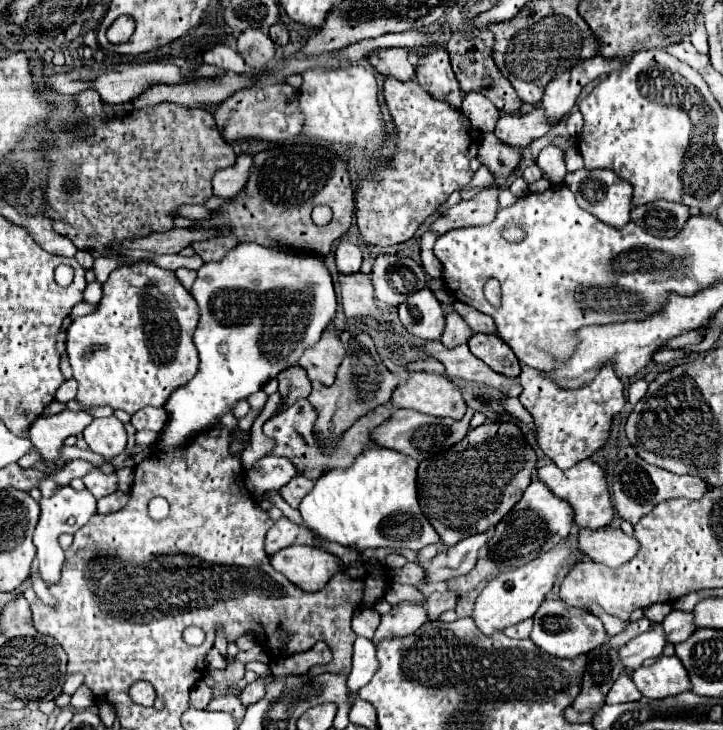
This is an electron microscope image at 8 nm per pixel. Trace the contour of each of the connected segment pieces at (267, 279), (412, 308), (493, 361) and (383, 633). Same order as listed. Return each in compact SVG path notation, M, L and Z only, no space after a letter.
M239 244L223 260L203 264L197 270L197 280L191 288L191 296L201 310L201 318L193 336L201 362L195 378L173 390L165 404L169 422L159 438L163 452L179 450L183 448L183 444L191 442L193 436L219 426L225 414L233 414L233 408L239 400L245 400L251 394L259 392L279 372L295 366L301 354L317 344L323 330L335 318L337 308L331 274L321 258L311 254L263 248L259 244Z
M423 288L399 304L401 324L421 340L439 340L445 328L441 304L429 288Z
M473 334L467 342L473 356L503 376L519 376L519 362L513 350L493 334Z
M409 602L397 604L397 606L393 606L393 610L389 614L385 614L381 618L381 624L375 630L375 636L371 642L375 646L379 646L381 640L385 640L389 636L405 638L405 636L413 634L425 622L427 622L427 616L425 616L423 604L409 604Z

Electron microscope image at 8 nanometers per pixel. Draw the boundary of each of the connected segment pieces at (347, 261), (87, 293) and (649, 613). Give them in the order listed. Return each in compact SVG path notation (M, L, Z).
M341 242L335 250L335 262L337 262L337 270L341 274L357 274L361 268L361 262L363 262L361 248L351 242Z
M95 282L87 284L87 288L83 290L83 300L85 302L91 302L91 304L99 304L101 302L101 296L103 296L103 286Z
M663 602L663 604L653 604L653 606L649 606L649 608L645 610L645 616L647 616L649 620L661 622L669 612L671 612L671 604Z

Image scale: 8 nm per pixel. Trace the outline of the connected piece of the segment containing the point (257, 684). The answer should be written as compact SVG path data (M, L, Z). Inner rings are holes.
M258 677L254 682L243 688L239 700L241 700L243 704L247 704L247 706L249 706L249 704L255 704L257 700L261 700L261 698L267 694L266 684L266 678Z

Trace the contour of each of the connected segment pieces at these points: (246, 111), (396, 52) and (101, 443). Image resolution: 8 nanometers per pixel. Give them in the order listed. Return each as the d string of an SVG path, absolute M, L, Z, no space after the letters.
M263 84L237 90L227 100L223 100L215 112L215 126L227 144L243 140L263 140L263 142L285 142L301 132L301 112L297 112L297 90L289 84Z
M389 48L387 52L375 52L369 56L369 64L383 76L395 76L397 80L415 80L415 66L401 48Z
M115 416L95 418L83 430L83 436L85 436L85 442L89 444L89 448L107 460L119 456L127 444L127 432Z

